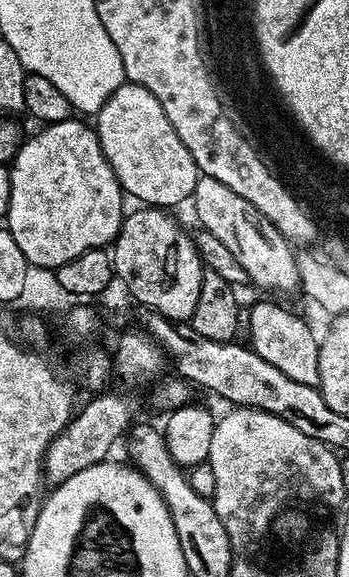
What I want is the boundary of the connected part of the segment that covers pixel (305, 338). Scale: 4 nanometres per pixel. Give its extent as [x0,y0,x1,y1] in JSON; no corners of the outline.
[248,300,319,388]

